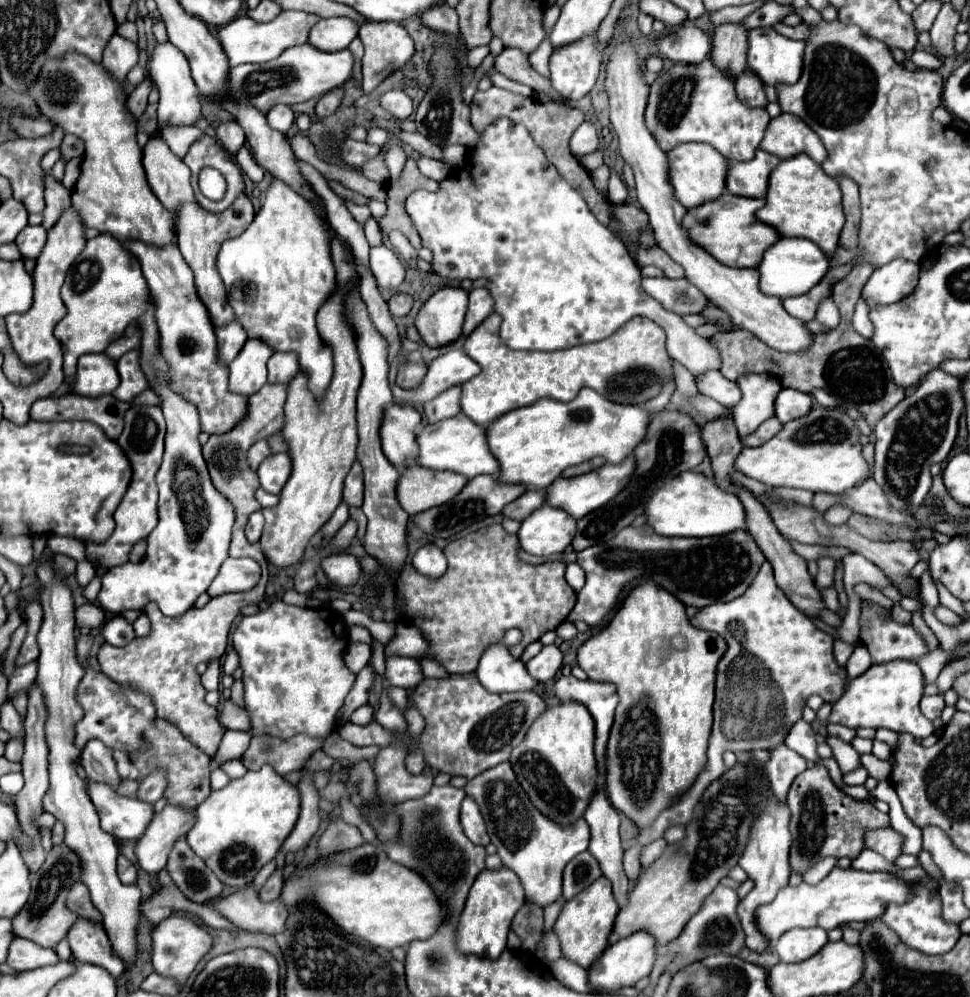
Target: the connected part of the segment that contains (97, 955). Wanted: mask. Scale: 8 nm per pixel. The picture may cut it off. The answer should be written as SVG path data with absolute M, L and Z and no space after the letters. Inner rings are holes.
M77 919L73 929L69 929L67 933L67 939L75 959L99 965L107 969L115 979L125 971L125 961L115 955L103 925Z

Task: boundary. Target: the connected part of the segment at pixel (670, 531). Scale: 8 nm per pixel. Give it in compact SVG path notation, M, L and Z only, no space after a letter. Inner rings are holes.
M689 471L681 477L673 477L649 497L645 503L647 525L663 537L715 537L733 529L745 527L745 509L733 493L725 493L713 479L701 473Z

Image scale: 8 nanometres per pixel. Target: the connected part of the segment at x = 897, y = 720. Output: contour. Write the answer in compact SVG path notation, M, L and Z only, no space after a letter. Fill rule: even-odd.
M889 661L885 665L873 663L863 675L849 681L845 693L833 703L829 723L839 723L851 729L891 729L897 733L911 733L913 737L927 737L935 729L919 711L923 697L923 673L913 661Z

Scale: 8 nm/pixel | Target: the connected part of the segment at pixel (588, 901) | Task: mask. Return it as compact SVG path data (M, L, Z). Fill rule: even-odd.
M601 875L593 885L589 885L589 889L583 889L577 897L569 899L553 925L555 933L561 941L563 957L587 969L591 965L591 961L595 961L607 947L607 937L613 929L617 911L619 911L619 905L613 897L611 881L605 875Z

